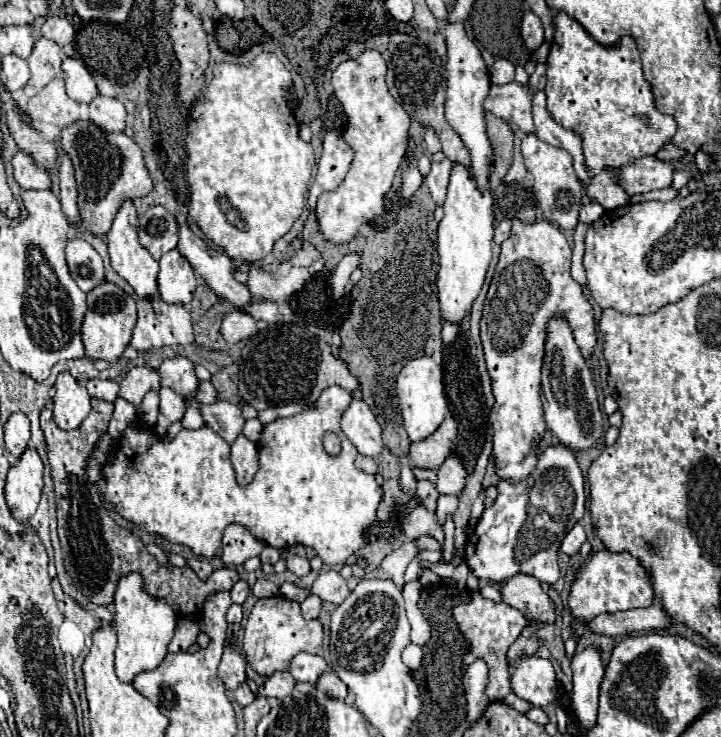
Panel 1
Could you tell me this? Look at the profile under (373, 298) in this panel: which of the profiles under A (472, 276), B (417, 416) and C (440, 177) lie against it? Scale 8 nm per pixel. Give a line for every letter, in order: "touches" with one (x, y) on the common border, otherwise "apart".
A: touches (437, 273)
B: touches (397, 396)
C: touches (430, 193)

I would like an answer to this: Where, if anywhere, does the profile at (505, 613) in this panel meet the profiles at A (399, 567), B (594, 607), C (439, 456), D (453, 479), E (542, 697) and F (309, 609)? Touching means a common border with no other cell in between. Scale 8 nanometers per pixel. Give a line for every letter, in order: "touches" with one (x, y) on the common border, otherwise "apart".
A: apart
B: apart
C: apart
D: apart
E: touches (510, 683)
F: apart

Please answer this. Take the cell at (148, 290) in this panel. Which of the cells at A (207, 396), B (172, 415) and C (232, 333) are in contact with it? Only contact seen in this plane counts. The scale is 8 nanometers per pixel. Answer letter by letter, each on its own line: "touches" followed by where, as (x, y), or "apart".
A: apart
B: apart
C: apart

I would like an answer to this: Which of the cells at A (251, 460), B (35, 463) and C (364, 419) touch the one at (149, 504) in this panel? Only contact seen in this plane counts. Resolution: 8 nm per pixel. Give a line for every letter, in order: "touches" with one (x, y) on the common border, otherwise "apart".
A: touches (234, 469)
B: apart
C: touches (343, 430)

